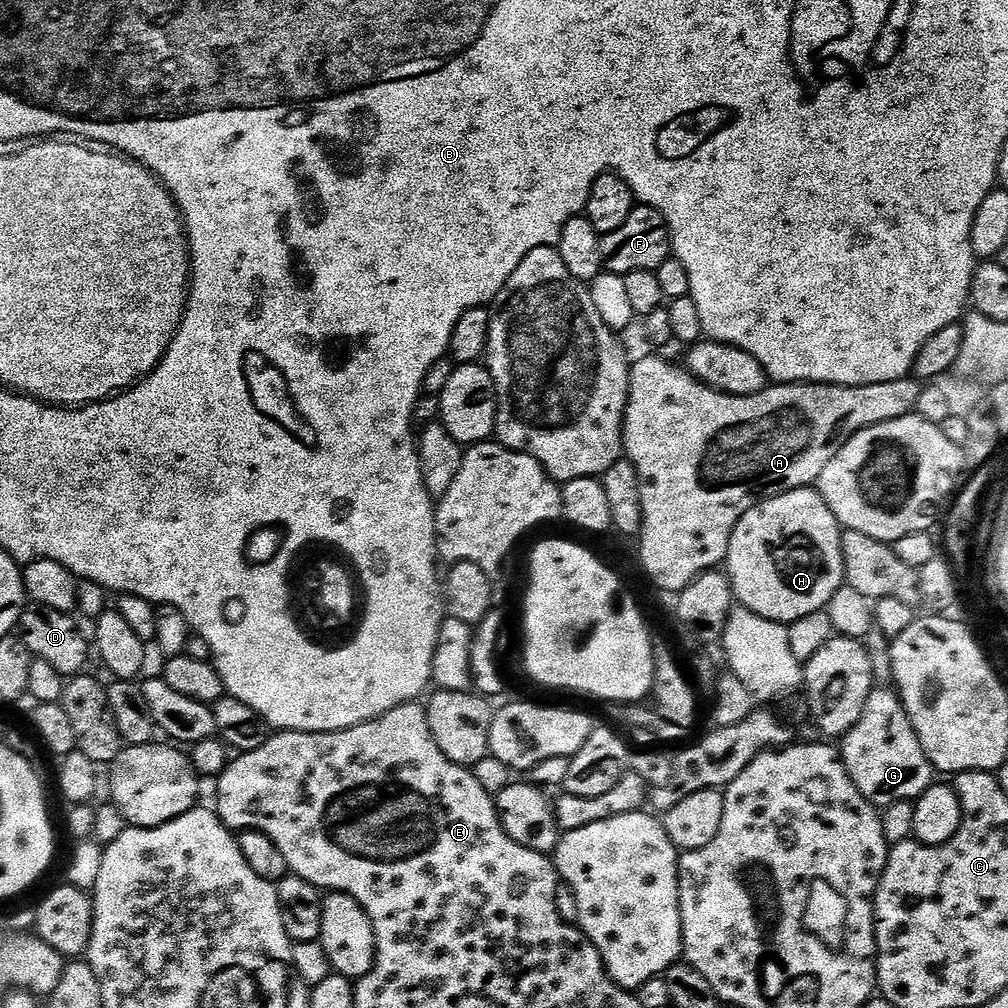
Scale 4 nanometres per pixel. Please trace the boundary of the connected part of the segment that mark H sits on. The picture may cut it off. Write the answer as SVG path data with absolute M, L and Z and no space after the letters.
M812 486L753 503L751 510L738 522L730 540L726 571L732 581L733 597L762 618L787 626L798 618L806 618L806 614L825 611L836 591L846 584L841 522Z

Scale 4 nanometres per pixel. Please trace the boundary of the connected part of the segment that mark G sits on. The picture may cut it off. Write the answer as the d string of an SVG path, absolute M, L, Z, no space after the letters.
M888 686L873 687L858 722L842 738L842 759L854 786L877 806L903 800L915 802L934 783L934 769L922 750L908 711Z

